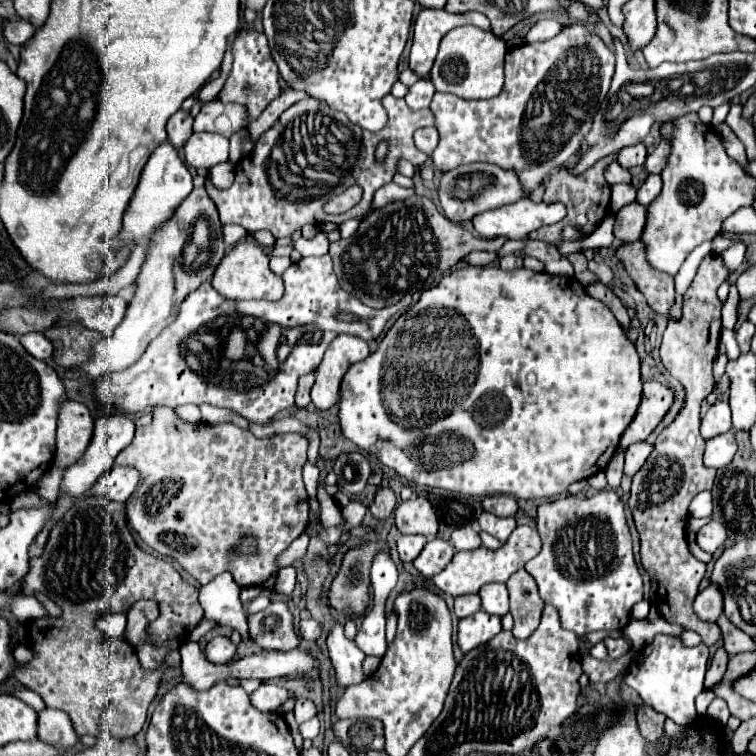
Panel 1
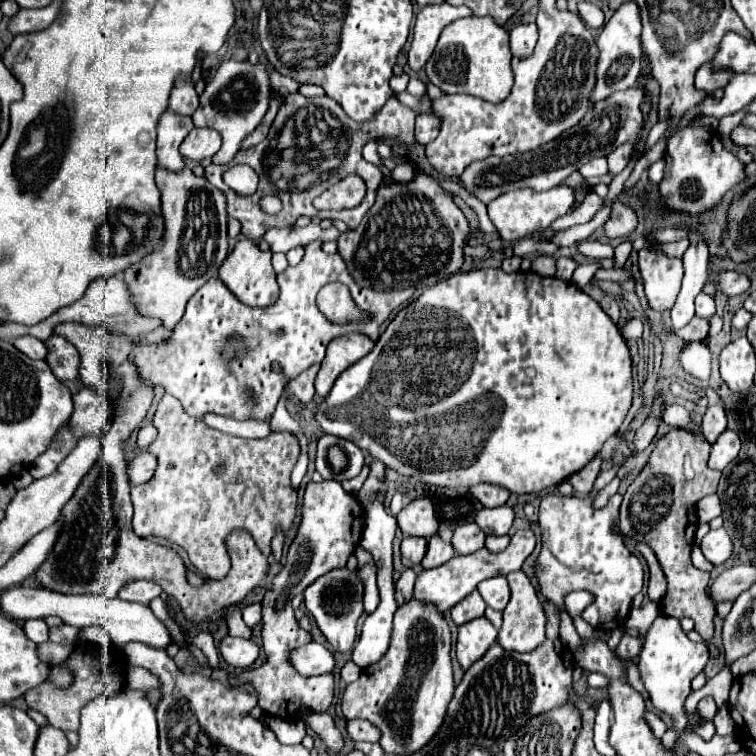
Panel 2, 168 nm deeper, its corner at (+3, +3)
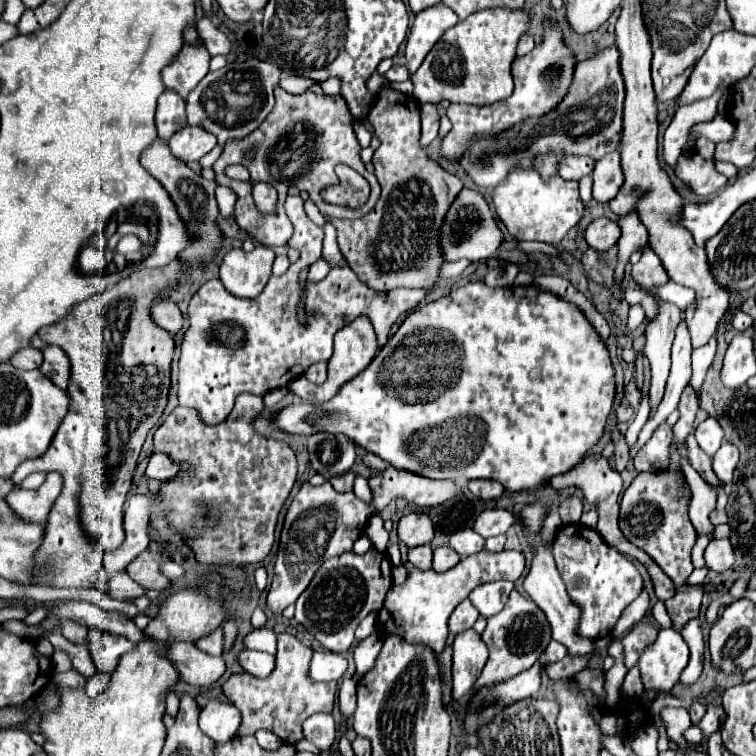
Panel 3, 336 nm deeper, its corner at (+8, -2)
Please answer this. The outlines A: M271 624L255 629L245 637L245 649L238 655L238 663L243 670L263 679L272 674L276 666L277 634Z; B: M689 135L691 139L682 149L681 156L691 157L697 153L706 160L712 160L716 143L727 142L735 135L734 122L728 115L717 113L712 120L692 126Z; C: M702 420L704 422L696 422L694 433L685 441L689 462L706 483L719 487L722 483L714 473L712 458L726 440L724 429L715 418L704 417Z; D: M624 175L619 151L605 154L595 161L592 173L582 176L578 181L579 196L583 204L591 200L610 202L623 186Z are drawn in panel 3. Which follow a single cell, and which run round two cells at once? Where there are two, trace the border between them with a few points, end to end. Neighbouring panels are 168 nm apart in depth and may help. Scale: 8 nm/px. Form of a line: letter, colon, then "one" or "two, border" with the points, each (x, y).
A: two, border (245, 649), (265, 651), (274, 655)
B: two, border (715, 143), (707, 137), (701, 136), (696, 141), (695, 152)
C: two, border (694, 433), (693, 438), (697, 445), (711, 458)
D: two, border (591, 174), (593, 181), (591, 184), (591, 197), (593, 199)

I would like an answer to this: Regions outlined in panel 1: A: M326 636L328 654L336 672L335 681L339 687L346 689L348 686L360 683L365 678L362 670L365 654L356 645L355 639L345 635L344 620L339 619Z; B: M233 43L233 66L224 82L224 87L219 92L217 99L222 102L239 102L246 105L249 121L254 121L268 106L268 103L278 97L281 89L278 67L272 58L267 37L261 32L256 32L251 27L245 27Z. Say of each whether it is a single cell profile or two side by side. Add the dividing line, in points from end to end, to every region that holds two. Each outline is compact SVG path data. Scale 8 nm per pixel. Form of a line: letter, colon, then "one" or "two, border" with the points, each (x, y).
A: one
B: one

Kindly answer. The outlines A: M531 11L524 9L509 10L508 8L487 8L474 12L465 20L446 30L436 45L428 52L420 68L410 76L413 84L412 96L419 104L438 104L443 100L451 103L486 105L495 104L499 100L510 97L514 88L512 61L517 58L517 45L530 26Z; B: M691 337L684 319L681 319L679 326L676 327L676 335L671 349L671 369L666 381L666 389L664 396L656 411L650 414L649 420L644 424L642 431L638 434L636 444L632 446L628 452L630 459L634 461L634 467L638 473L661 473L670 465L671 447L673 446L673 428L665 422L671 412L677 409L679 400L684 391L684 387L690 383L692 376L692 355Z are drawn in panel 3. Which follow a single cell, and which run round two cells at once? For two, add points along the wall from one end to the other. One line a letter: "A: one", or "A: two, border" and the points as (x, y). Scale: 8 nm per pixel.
A: one
B: two, border (664, 422), (653, 431), (647, 442), (633, 459)

